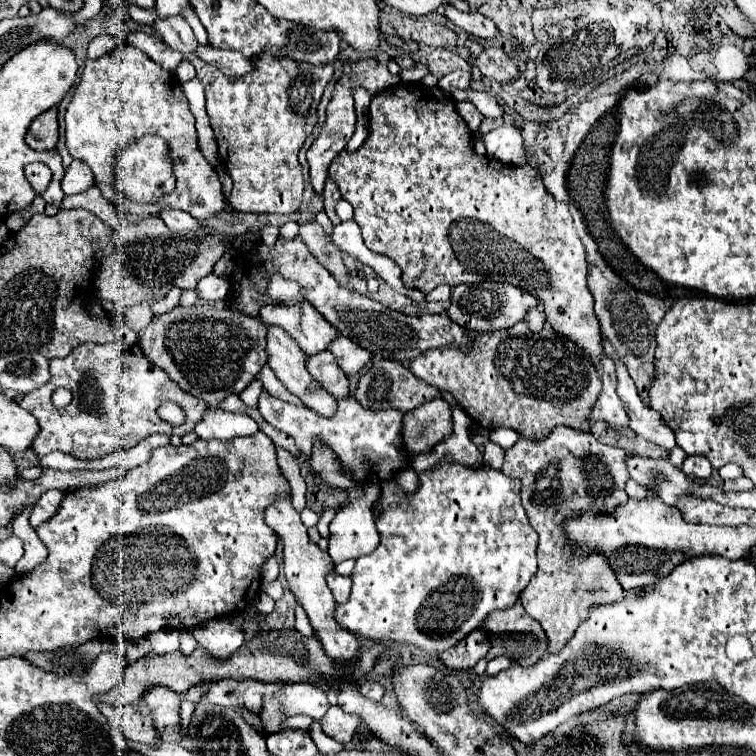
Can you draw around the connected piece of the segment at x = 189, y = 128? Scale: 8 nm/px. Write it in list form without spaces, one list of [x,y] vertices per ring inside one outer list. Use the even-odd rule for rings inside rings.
[[[120,45],[100,59],[88,59],[82,81],[66,109],[66,147],[72,157],[82,159],[94,173],[94,183],[106,199],[112,199],[118,211],[128,221],[138,221],[146,215],[158,215],[162,207],[174,207],[190,213],[194,219],[208,219],[222,211],[222,185],[214,167],[198,149],[194,117],[188,109],[188,99],[180,89],[176,75],[164,71],[146,53],[136,47]],[[144,133],[154,133],[166,139],[174,165],[176,187],[156,203],[134,203],[114,191],[114,155],[124,141],[134,141]]]

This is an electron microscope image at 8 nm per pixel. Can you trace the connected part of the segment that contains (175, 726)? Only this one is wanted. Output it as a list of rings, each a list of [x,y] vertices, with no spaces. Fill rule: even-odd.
[[[150,687],[140,701],[150,709],[152,723],[170,723],[174,733],[180,731],[178,713],[182,697],[178,693],[172,693],[168,687]]]

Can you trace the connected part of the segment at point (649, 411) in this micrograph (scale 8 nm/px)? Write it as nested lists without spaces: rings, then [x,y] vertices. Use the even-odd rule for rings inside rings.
[[[604,339],[604,353],[608,357],[612,357],[616,361],[616,373],[618,373],[618,397],[624,403],[624,409],[630,417],[630,429],[638,435],[644,437],[646,441],[652,441],[656,445],[660,445],[666,451],[672,451],[676,447],[676,435],[674,431],[666,425],[666,421],[662,419],[660,411],[654,411],[652,407],[648,407],[648,403],[644,403],[636,391],[634,381],[630,379],[626,367],[620,363],[616,351],[612,349],[612,345],[608,343],[608,339]]]

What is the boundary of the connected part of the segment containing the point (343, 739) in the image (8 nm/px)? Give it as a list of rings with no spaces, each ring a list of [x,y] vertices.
[[[334,705],[328,709],[328,713],[320,721],[320,725],[326,735],[330,735],[338,743],[346,745],[356,735],[356,731],[360,727],[360,719],[358,719],[358,715],[350,715],[346,711],[342,711],[340,705]]]

